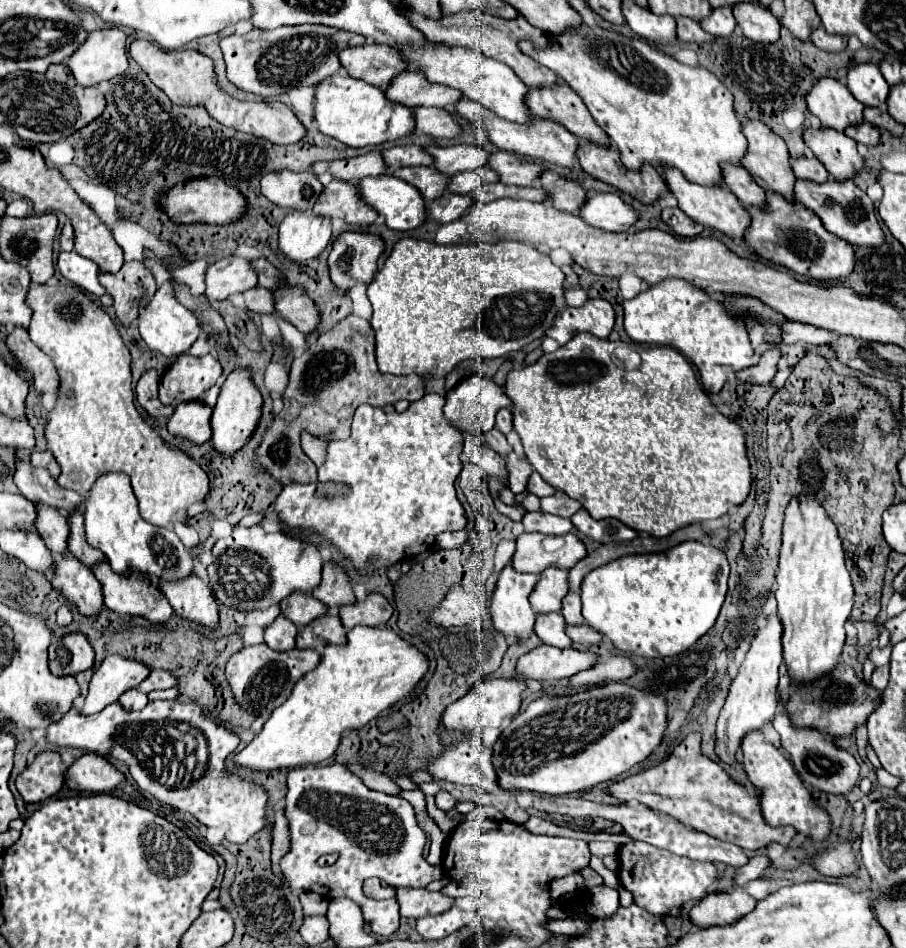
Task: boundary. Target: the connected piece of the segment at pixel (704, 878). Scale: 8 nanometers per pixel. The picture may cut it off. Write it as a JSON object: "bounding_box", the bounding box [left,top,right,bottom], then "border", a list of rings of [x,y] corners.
{"bounding_box":[616,840,718,916],"border":[[[630,840],[624,846],[620,846],[616,856],[620,862],[616,872],[620,886],[632,892],[634,902],[640,908],[650,910],[656,916],[666,916],[668,910],[682,908],[688,902],[698,902],[708,892],[708,888],[716,882],[718,870],[714,864],[696,862],[696,860],[672,854],[670,850],[656,850],[644,842]]]}

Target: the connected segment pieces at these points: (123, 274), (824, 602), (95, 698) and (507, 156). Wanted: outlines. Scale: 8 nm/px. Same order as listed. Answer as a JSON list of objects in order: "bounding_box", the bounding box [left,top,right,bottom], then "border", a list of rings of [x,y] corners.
[{"bounding_box":[98,262,156,326],"border":[[[124,262],[116,274],[98,274],[100,284],[114,300],[118,324],[132,326],[140,316],[140,302],[156,292],[156,282],[142,262]]]},{"bounding_box":[774,498,854,684],"border":[[[792,498],[792,502],[786,508],[774,596],[778,602],[778,616],[782,622],[782,656],[784,656],[790,680],[794,684],[810,684],[810,682],[816,682],[816,678],[830,674],[834,666],[840,662],[840,654],[844,646],[844,624],[852,612],[854,590],[852,590],[850,574],[844,566],[842,540],[838,536],[836,526],[826,516],[818,500]]]},{"bounding_box":[80,656,150,714],"border":[[[108,656],[100,668],[92,674],[90,680],[90,692],[84,700],[84,706],[80,714],[96,714],[110,706],[112,702],[118,702],[120,694],[138,688],[138,684],[150,674],[150,670],[134,660],[122,658],[122,656]]]},{"bounding_box":[488,152,544,186],"border":[[[496,152],[488,154],[488,168],[492,168],[500,182],[514,186],[532,186],[532,182],[544,172],[542,166],[518,158],[512,152]]]}]

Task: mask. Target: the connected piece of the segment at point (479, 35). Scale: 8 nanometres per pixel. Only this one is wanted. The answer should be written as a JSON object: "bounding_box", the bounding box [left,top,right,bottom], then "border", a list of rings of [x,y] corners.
{"bounding_box":[400,10,558,88],"border":[[[400,10],[404,16],[408,16],[408,20],[412,22],[412,26],[416,26],[418,30],[424,32],[424,36],[428,40],[434,42],[452,42],[452,46],[468,46],[472,50],[480,50],[484,54],[488,54],[490,58],[496,58],[498,62],[504,62],[506,66],[510,66],[516,76],[528,86],[528,88],[540,88],[540,86],[556,86],[558,84],[558,76],[548,70],[546,66],[540,66],[540,62],[536,62],[534,58],[528,58],[528,54],[524,54],[518,48],[518,42],[522,38],[528,38],[536,48],[540,46],[548,46],[550,38],[534,28],[532,24],[528,24],[526,18],[518,16],[514,20],[502,20],[498,16],[490,16],[486,12],[460,12],[460,14],[450,14],[450,16],[442,16],[440,20],[428,20],[420,14],[414,14],[410,10]]]}

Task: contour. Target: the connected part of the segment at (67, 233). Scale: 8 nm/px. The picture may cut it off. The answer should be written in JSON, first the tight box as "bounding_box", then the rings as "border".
{"bounding_box":[60,222,74,252],"border":[[[66,222],[64,228],[62,228],[62,234],[60,234],[60,248],[66,250],[66,252],[70,252],[70,250],[74,248],[74,232],[72,232],[70,222]]]}

